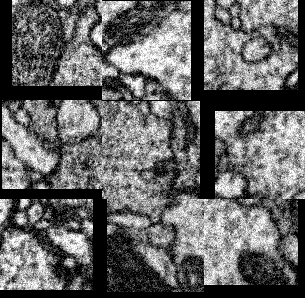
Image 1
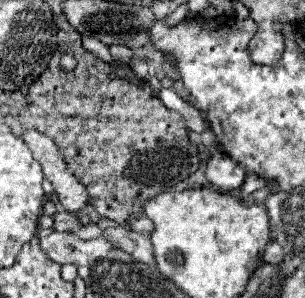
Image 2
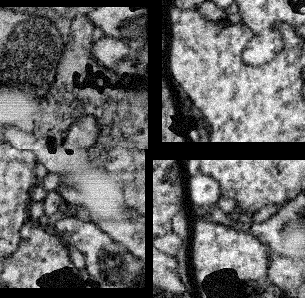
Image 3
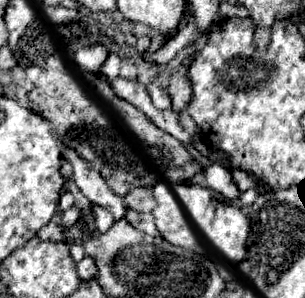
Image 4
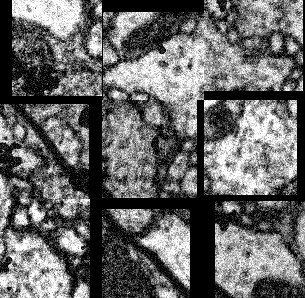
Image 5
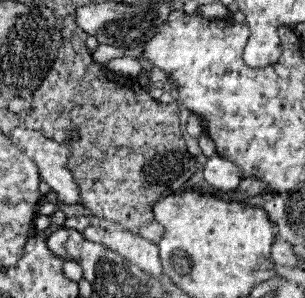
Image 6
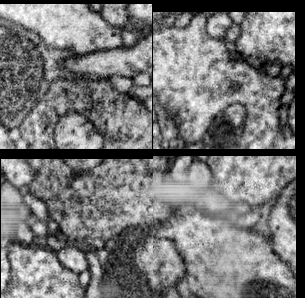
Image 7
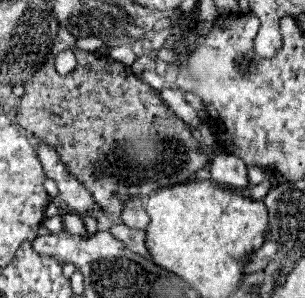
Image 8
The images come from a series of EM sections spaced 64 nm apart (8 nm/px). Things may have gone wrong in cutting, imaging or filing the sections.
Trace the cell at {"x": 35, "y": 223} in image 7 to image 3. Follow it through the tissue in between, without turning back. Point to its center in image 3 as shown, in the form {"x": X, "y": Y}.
{"x": 51, "y": 204}

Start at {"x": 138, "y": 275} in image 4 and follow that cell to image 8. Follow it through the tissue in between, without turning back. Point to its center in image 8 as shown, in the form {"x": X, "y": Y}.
{"x": 121, "y": 288}

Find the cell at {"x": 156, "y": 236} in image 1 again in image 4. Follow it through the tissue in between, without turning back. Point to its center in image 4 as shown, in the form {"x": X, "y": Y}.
{"x": 141, "y": 200}

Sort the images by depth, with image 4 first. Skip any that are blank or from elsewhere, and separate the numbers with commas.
4, 8, 2, 6, 3, 1, 5, 7

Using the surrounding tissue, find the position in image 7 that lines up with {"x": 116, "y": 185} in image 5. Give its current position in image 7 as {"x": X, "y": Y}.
{"x": 134, "y": 184}

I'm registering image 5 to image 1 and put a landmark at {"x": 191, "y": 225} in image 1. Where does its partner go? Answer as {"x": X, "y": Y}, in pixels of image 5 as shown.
{"x": 164, "y": 251}

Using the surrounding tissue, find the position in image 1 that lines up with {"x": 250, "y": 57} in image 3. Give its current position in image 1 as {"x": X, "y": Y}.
{"x": 246, "y": 55}

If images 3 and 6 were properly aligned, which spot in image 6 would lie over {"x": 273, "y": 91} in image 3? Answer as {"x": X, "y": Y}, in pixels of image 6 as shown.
{"x": 278, "y": 96}

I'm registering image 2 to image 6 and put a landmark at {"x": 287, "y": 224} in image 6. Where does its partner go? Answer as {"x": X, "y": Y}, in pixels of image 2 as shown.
{"x": 288, "y": 227}

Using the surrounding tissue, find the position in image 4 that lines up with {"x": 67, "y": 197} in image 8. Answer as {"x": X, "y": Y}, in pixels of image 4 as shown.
{"x": 82, "y": 185}

